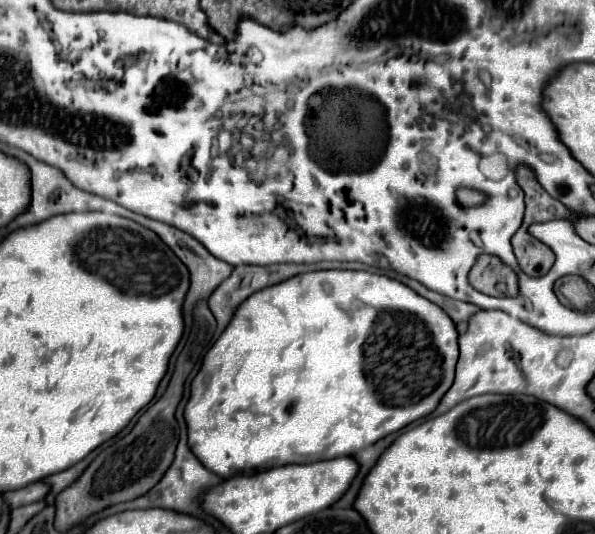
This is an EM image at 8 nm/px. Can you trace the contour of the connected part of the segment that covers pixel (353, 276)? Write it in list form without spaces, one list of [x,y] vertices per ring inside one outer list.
[[[315,271],[315,273],[301,273],[299,277],[291,277],[291,281],[283,281],[283,285],[273,285],[271,289],[263,289],[249,297],[239,305],[239,313],[231,319],[231,325],[221,333],[215,345],[207,351],[201,371],[193,379],[191,385],[191,399],[185,407],[185,419],[189,427],[189,445],[191,451],[223,479],[229,479],[233,469],[245,467],[259,467],[267,461],[277,461],[279,465],[289,463],[315,463],[323,459],[335,459],[343,455],[353,455],[379,439],[407,427],[409,423],[433,413],[443,399],[443,393],[449,391],[455,379],[455,365],[459,359],[459,333],[455,323],[447,313],[409,289],[407,285],[383,277],[373,275],[367,271]]]

